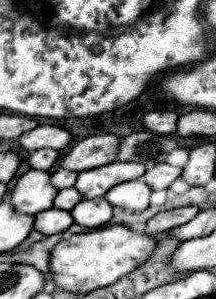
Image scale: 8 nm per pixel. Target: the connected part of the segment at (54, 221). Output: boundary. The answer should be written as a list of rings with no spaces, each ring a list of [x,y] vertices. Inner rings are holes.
[[[50,208],[50,210],[38,212],[34,218],[36,218],[36,220],[34,220],[34,230],[42,232],[44,236],[62,232],[62,230],[70,228],[70,224],[74,222],[72,216],[70,216],[70,212],[58,210],[58,208]]]

